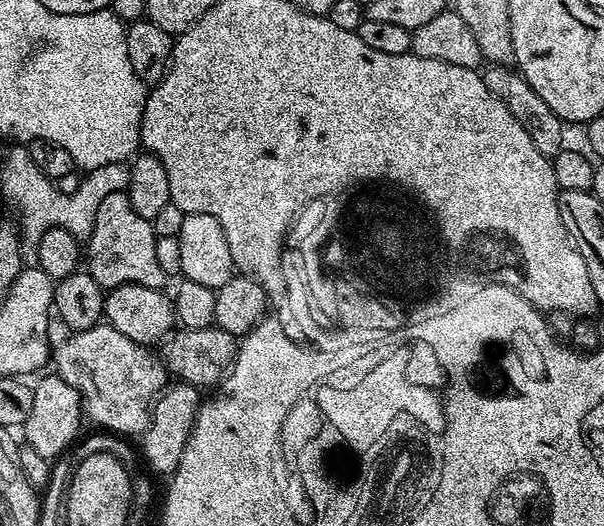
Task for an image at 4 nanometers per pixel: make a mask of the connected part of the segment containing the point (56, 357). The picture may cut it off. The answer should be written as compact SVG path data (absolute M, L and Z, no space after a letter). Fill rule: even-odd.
M108 322L67 336L51 354L54 373L82 398L86 417L100 429L119 436L142 435L150 423L151 407L166 389L169 372L164 361L146 345L133 342Z

